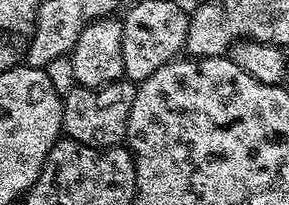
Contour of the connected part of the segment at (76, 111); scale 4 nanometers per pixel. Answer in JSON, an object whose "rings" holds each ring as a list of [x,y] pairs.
{"rings":[[[128,80],[112,82],[103,88],[87,88],[76,86],[71,92],[63,95],[64,137],[75,140],[79,144],[87,144],[96,150],[109,150],[125,142],[127,120],[131,116],[131,104],[135,104],[137,86]]]}

